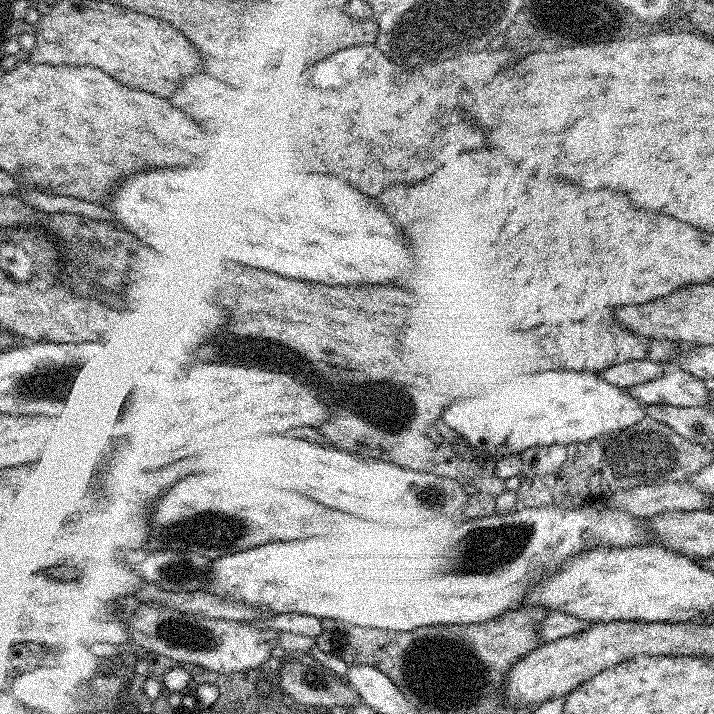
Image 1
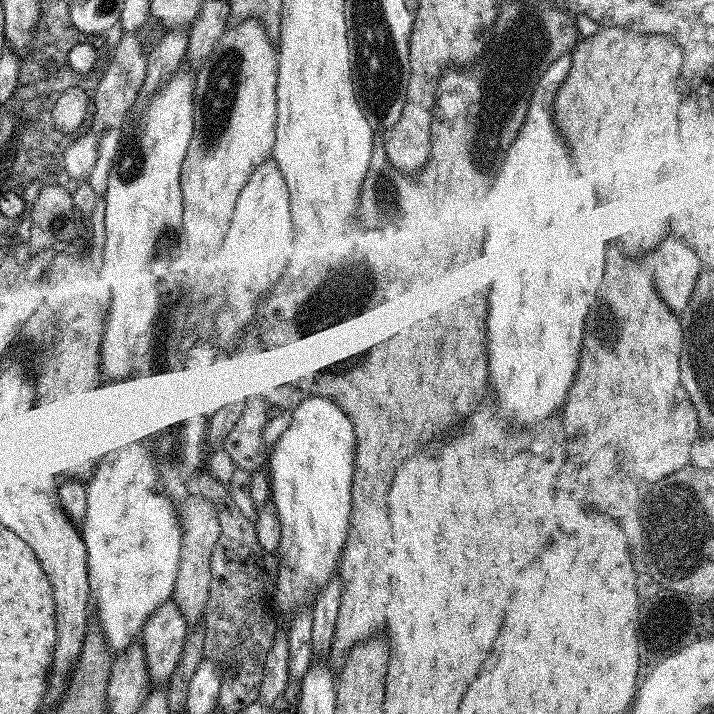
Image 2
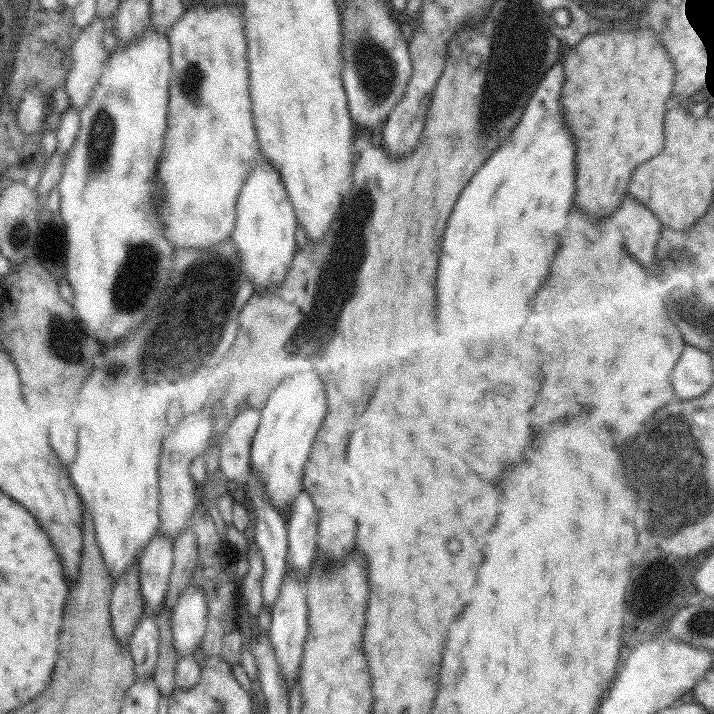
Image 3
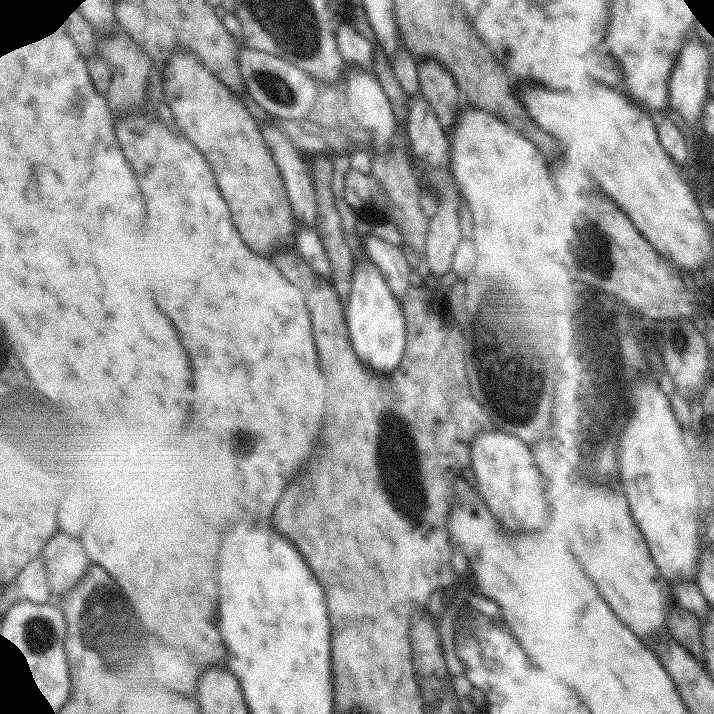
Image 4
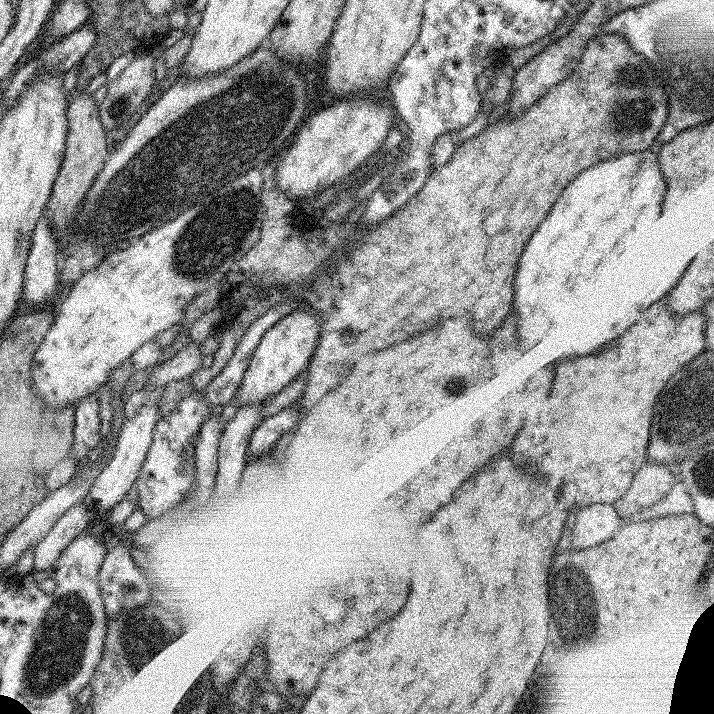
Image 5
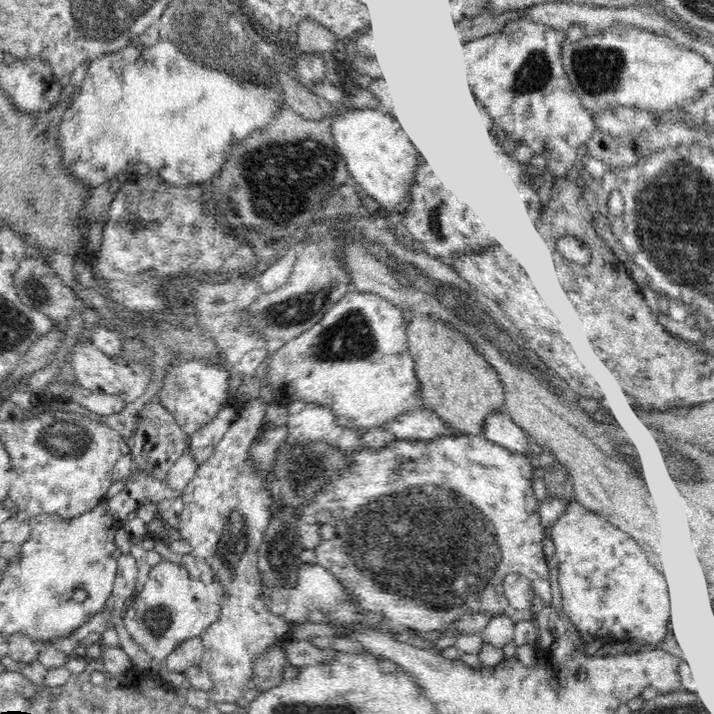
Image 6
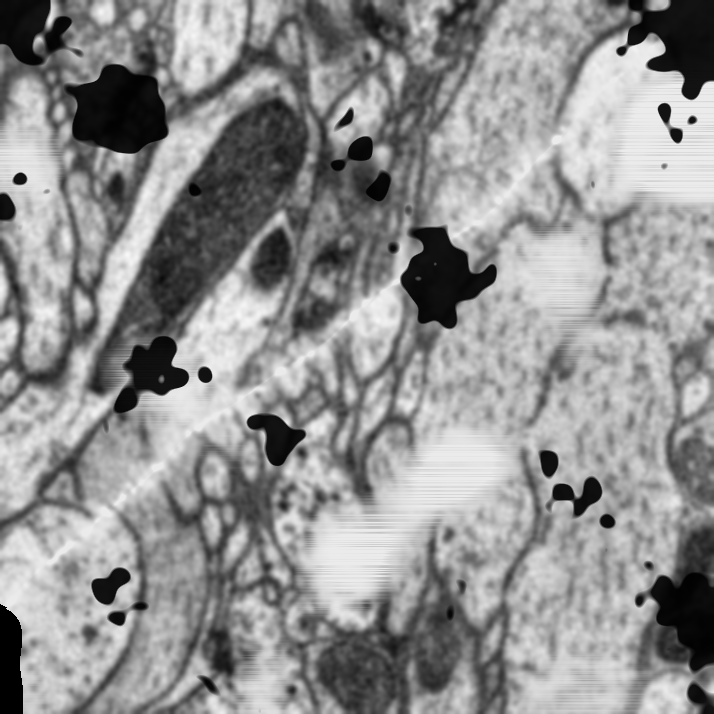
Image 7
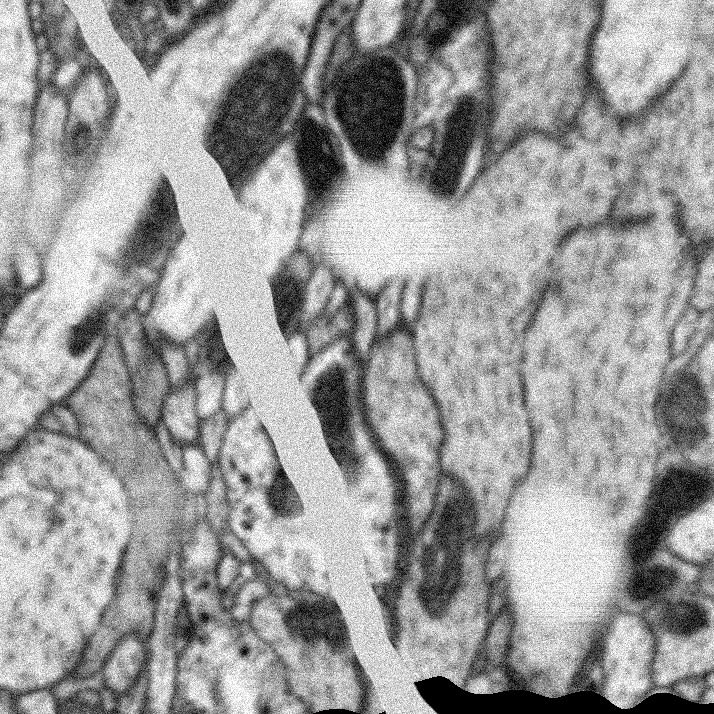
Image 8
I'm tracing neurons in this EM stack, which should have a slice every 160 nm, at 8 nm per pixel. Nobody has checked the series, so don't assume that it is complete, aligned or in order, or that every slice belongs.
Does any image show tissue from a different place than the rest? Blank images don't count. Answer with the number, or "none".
6

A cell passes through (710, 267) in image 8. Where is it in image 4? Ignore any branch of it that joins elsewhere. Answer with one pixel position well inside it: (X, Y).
(65, 559)

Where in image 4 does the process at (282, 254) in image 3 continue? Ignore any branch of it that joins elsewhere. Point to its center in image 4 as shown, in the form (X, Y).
(508, 482)

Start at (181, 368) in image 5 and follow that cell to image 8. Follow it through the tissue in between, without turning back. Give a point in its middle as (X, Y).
(321, 283)

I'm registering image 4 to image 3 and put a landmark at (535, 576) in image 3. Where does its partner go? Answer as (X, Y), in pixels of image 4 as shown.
(86, 288)

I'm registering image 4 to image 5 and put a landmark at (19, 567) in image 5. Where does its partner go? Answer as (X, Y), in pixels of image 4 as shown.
(368, 24)

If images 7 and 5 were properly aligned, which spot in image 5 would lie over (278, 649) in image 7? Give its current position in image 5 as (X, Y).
(83, 580)

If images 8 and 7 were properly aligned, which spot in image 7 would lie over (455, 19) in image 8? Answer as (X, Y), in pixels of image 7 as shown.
(445, 97)

